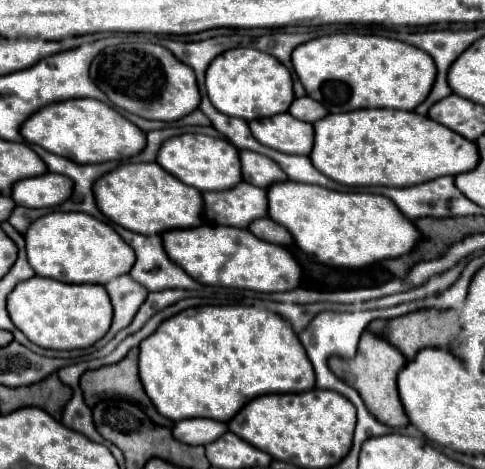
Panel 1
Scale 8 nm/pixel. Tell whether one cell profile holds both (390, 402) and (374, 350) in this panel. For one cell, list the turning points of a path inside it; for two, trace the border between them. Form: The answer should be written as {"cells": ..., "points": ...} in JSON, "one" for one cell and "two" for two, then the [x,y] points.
{"cells":"one","points":[[374,389]]}

